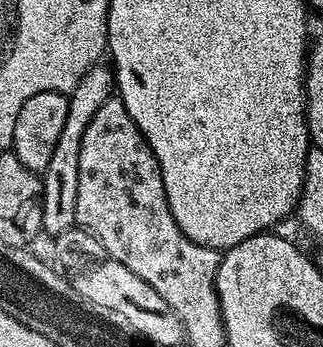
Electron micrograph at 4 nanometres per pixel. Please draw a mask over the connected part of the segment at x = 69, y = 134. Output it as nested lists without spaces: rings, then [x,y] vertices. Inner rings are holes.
[[[95,64],[88,73],[80,76],[80,84],[76,84],[76,88],[70,91],[64,129],[60,131],[60,140],[56,140],[56,149],[52,152],[52,160],[48,160],[48,168],[41,175],[42,228],[50,236],[75,225],[76,192],[80,180],[80,144],[84,140],[84,131],[88,129],[88,124],[92,124],[92,116],[96,116],[96,112],[100,112],[106,101],[116,94],[114,71],[109,65],[102,65]]]

